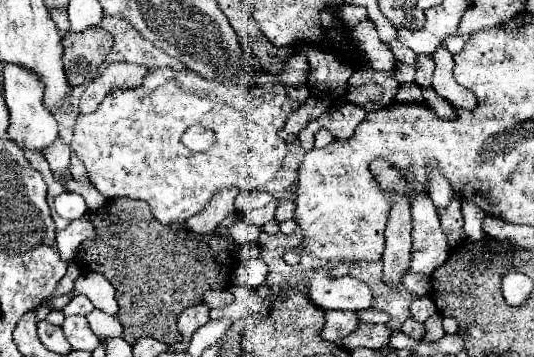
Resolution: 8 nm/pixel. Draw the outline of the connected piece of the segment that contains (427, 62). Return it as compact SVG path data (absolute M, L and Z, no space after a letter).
M419 54L419 56L417 56L417 68L415 68L415 80L417 80L417 84L419 84L421 88L433 88L433 86L431 86L433 70L435 70L433 56L423 56L423 54Z

